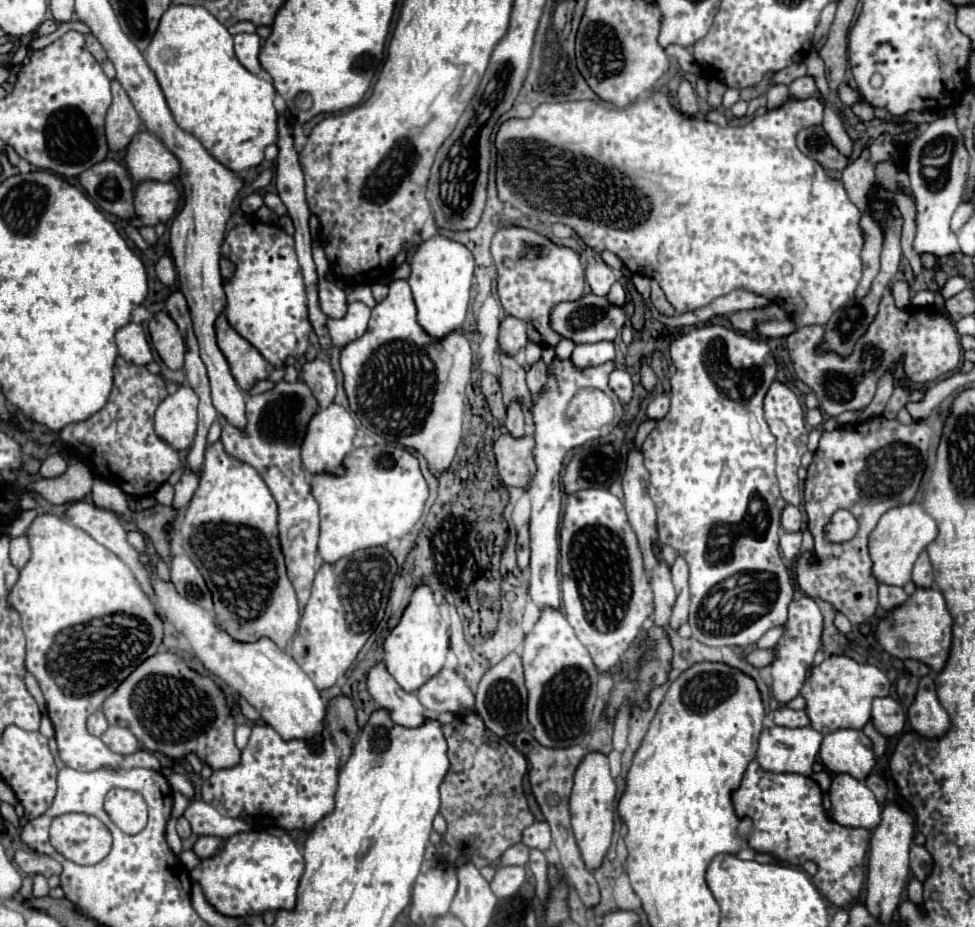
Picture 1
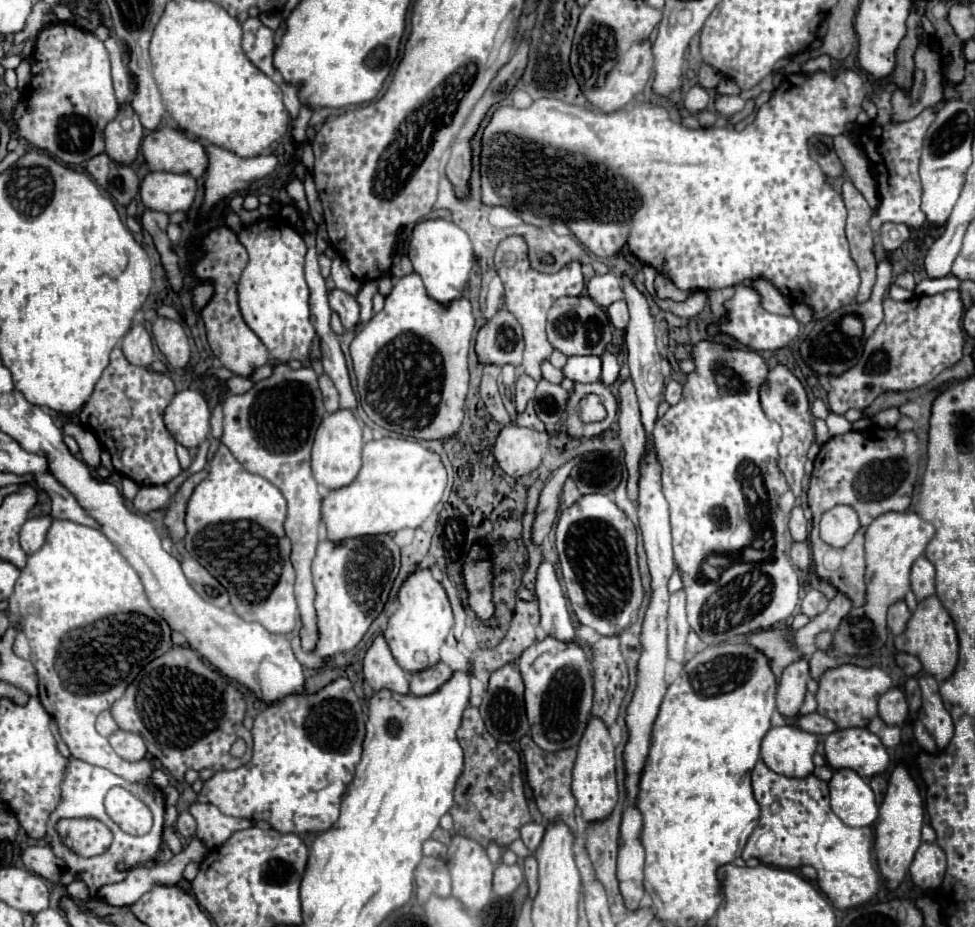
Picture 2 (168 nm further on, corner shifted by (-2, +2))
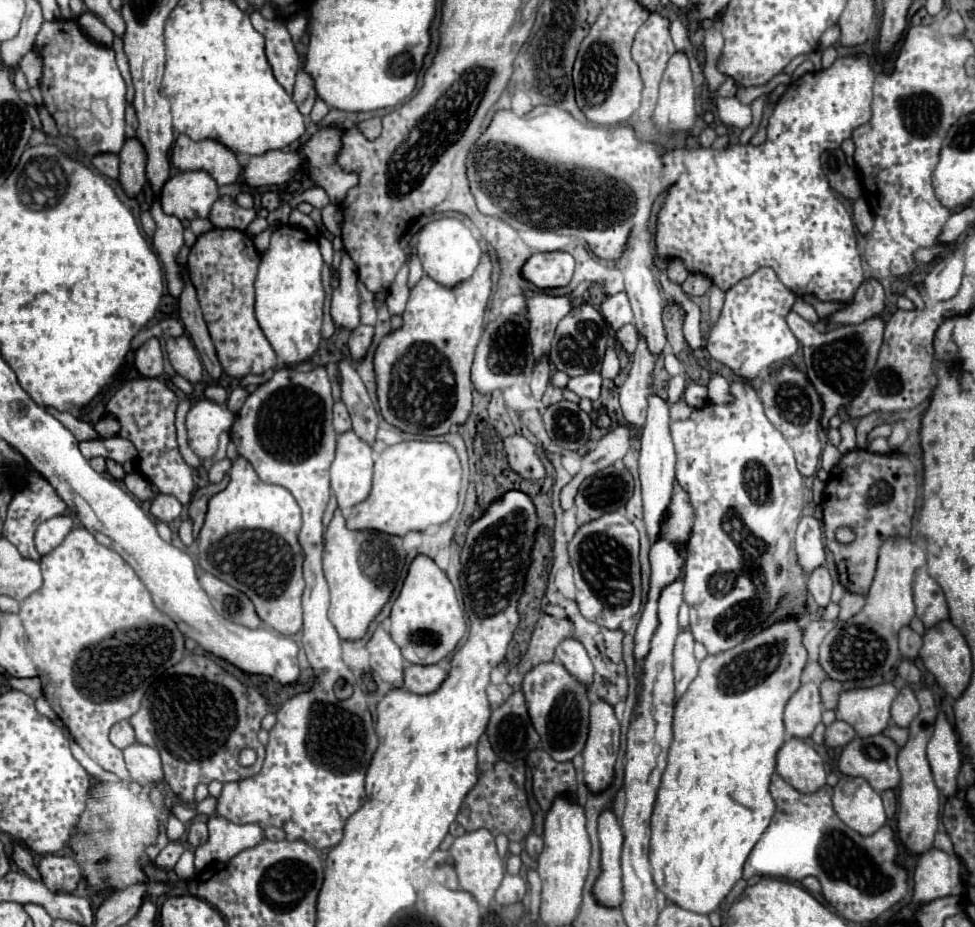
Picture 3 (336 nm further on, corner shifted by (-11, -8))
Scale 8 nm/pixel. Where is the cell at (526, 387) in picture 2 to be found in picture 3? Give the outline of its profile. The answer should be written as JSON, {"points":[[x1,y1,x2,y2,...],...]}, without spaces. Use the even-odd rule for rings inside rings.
{"points":[[541,355,535,371,533,371,533,379,531,379,531,391,535,399,541,399,541,395,545,393,547,385,549,385,549,377,551,377,551,369,549,369,549,357]]}

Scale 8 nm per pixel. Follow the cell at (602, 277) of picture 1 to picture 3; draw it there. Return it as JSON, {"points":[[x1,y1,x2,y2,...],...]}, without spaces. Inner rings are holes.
{"points":[[617,293,613,297,607,297,603,303,601,303,601,313,605,317,605,321,615,329,619,331,621,327,629,325,633,321,633,311,631,311,631,305,629,305,629,299,625,293]]}

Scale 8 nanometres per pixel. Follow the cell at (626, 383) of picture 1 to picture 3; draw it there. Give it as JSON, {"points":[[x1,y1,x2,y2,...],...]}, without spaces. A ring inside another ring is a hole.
{"points":[[607,347,601,375,603,375,605,379,615,379,615,377,619,375,619,359,617,359,617,353,615,353,613,347]]}

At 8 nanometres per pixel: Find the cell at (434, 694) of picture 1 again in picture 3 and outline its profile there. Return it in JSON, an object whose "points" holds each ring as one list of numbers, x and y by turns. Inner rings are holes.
{"points":[[439,663,435,665,407,665,403,671,403,689,419,695,437,691,437,687,447,677,447,669]]}

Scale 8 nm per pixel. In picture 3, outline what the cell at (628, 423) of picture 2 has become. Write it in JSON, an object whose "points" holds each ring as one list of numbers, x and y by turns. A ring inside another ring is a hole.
{"points":[[639,335,637,351,633,353,633,363,619,395,623,415,627,423,635,429,641,429,645,425,647,397,651,395,651,373,655,363,657,357,649,351,645,337]]}

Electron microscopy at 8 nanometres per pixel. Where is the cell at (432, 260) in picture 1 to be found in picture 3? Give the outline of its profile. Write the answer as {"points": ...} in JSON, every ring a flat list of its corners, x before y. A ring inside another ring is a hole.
{"points":[[441,217,435,221,429,221,421,231,419,231,419,241,417,241,417,257,423,263,425,273,431,279,437,279,437,283,445,287,453,287,465,279,469,279,479,263,481,257,481,247,473,231,457,217]]}

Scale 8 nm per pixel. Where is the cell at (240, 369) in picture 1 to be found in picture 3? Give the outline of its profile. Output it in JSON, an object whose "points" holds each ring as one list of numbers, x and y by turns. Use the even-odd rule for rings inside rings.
{"points":[[211,227,199,235,187,257,189,281,197,291,203,319,211,333,223,371,235,379,249,373,263,375,277,365,277,355,263,335,255,319,255,277,259,267,259,251,251,237,239,229]]}

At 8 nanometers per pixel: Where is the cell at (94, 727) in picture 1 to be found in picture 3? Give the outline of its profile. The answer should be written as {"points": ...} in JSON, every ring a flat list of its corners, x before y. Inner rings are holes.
{"points":[[121,721,117,723,113,729,111,729,111,743,119,749,125,749,129,745,133,745,137,739,135,739,135,731,133,727,129,725,129,721]]}

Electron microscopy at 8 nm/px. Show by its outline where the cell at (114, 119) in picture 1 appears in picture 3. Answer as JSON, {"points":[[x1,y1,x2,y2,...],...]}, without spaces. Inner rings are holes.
{"points":[[137,139,125,141,121,153,121,171,119,181,127,197,137,197,145,185,145,149]]}

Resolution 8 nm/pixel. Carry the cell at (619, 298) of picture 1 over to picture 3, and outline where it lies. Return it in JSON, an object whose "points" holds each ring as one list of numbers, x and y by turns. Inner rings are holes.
{"points":[[625,325,625,327,617,333,617,337,619,337,619,341,623,343,623,351,631,355,631,353,635,351,635,347,637,347,637,329,635,329,633,325]]}

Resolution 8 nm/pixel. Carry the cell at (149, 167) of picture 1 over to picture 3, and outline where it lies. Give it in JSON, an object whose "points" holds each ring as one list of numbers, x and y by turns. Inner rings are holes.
{"points":[[187,135,177,137,171,151,171,163,179,171,209,171,219,185,235,183,243,169,241,161,237,159,237,153,227,149,219,141,193,141]]}

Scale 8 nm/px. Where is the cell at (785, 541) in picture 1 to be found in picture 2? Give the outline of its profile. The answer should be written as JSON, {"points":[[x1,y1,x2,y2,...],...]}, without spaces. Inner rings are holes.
{"points":[[792,543,792,561,796,567,800,569,808,569,810,567,810,547,808,543]]}

